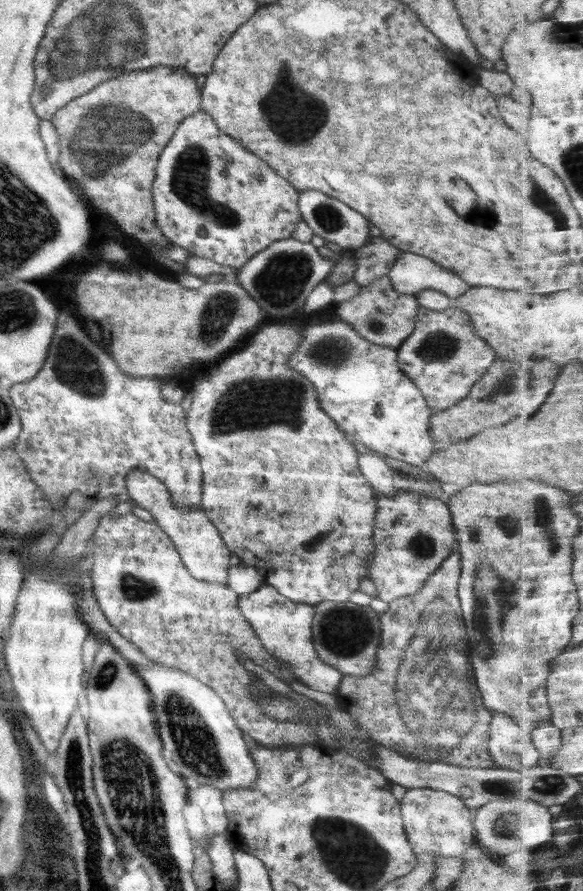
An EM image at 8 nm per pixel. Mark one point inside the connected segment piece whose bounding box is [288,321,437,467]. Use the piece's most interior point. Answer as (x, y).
(360, 385)

